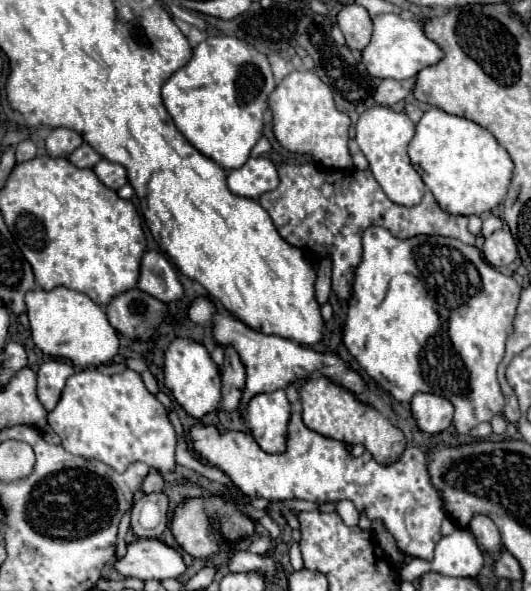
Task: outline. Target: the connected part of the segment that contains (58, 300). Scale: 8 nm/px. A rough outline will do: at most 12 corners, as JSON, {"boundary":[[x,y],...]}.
{"boundary":[[67,287],[25,295],[33,341],[77,367],[105,365],[119,335]]}

